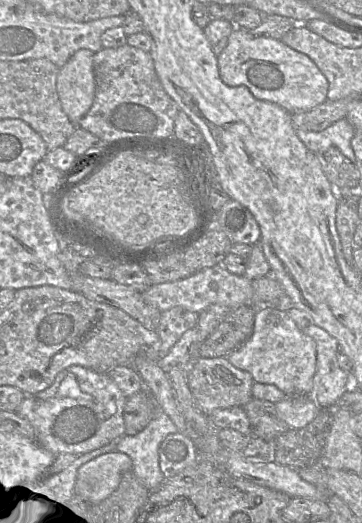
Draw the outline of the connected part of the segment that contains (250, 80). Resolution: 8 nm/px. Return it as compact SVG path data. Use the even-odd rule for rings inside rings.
M234 26L217 61L220 78L226 85L246 86L258 100L275 103L289 113L309 111L327 100L328 81L316 64L279 39L254 36Z

